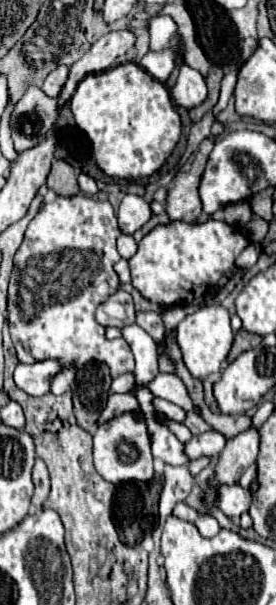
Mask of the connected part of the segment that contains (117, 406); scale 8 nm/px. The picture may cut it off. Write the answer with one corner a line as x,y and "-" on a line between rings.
130,393
110,395
110,397
108,397
108,403
106,403
106,407
104,407
104,411
102,411
102,415
100,415
100,419
98,419
96,425
102,425
102,423
106,423
106,421
110,421
110,419
126,413
126,411
138,410
138,401
136,401
134,395
130,395

